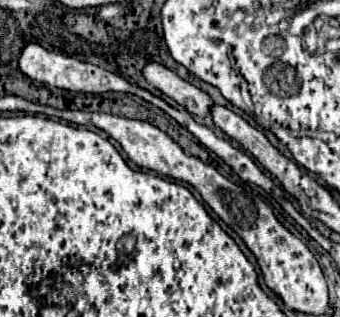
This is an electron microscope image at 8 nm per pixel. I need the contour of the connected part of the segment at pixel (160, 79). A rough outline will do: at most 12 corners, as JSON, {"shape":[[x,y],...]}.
{"shape":[[150,61],[142,75],[192,115],[210,115],[212,99],[164,65]]}

